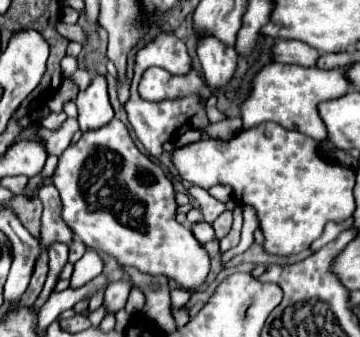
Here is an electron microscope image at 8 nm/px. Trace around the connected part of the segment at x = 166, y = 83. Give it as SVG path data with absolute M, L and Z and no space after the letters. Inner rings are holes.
M151 67L141 78L139 94L145 100L161 102L161 100L175 100L185 96L199 96L201 102L207 102L211 96L211 90L203 78L203 74L197 68L191 68L187 74L170 75L162 68Z

